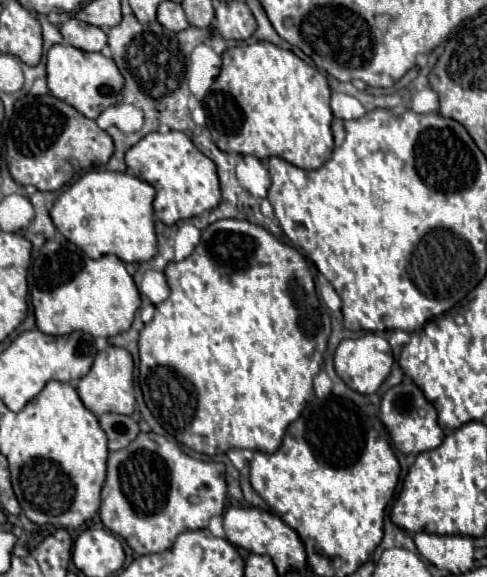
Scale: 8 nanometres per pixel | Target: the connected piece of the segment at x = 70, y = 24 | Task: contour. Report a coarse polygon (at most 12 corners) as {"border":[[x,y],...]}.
{"border":[[78,18],[60,26],[66,44],[100,52],[108,36]]}

